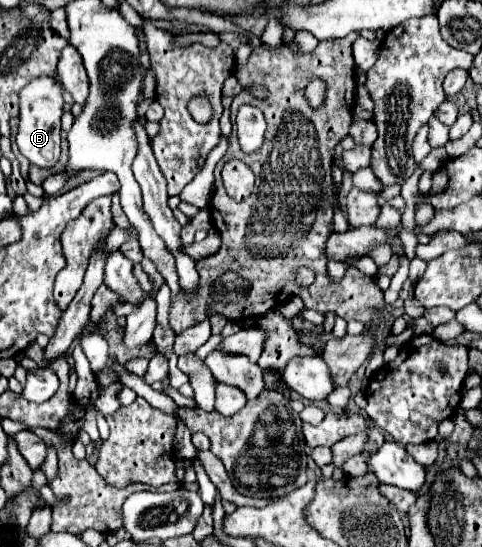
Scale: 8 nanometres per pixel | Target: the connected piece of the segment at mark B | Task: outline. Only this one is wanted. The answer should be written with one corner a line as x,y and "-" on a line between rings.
38,77
38,81
32,81
22,89
20,97
20,125
16,133
16,143
20,153
38,167
54,167
60,157
60,117
64,111
64,99
62,99
62,87
52,77

